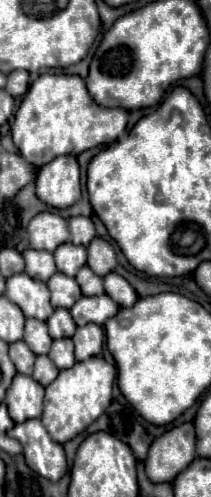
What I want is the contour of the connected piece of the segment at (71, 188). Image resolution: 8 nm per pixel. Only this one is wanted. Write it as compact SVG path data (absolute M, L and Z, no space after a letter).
M58 156L38 170L36 196L52 208L68 208L80 198L80 170L74 156Z

